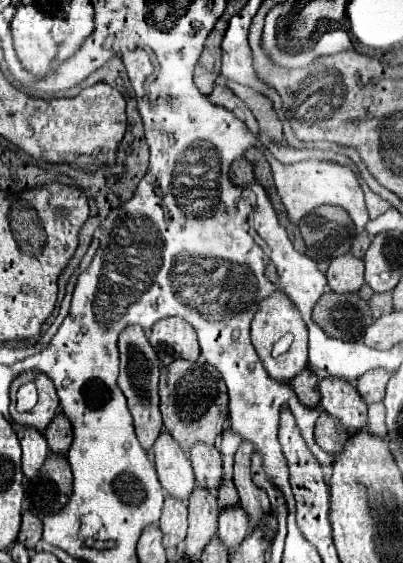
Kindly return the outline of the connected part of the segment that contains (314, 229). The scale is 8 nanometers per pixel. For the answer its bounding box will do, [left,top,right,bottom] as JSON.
[300,206,354,260]

